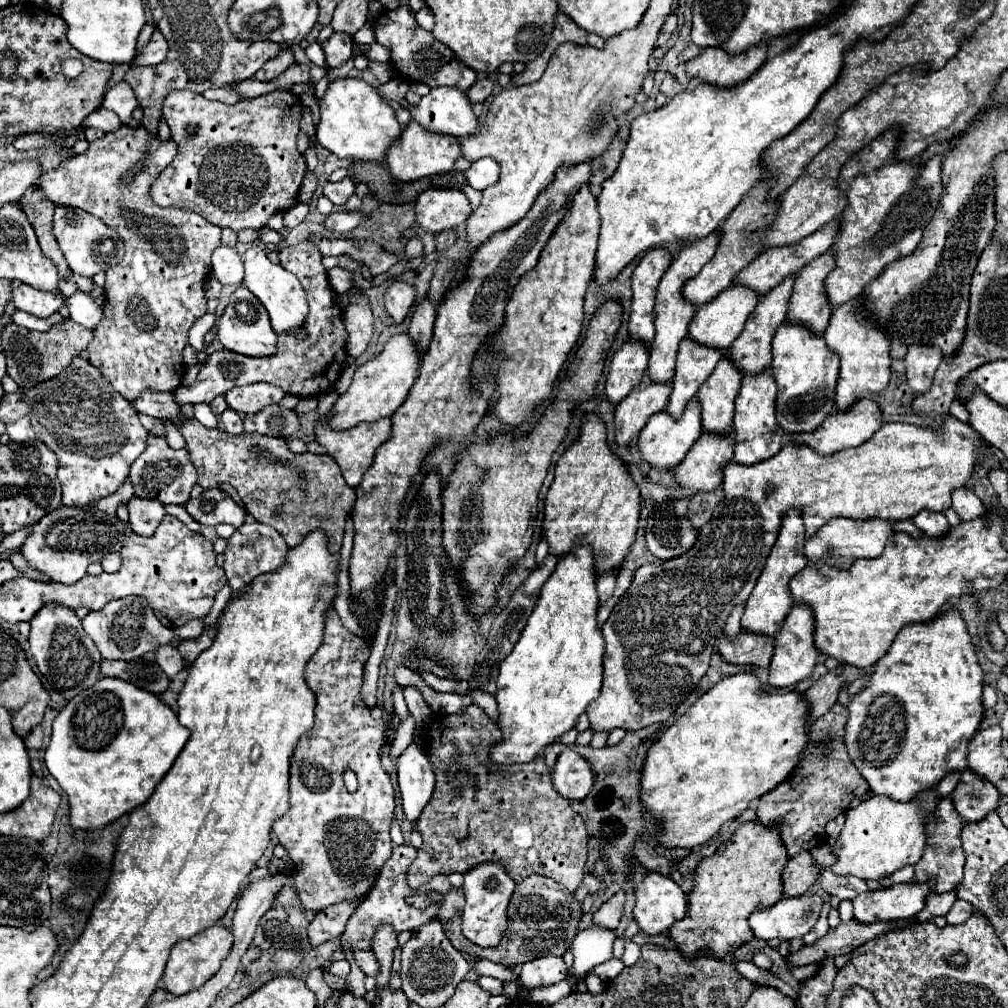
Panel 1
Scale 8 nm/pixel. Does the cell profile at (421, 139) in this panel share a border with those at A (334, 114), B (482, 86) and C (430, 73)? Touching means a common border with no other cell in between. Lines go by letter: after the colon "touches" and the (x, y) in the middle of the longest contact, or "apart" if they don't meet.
A: touches (394, 145)
B: apart
C: apart

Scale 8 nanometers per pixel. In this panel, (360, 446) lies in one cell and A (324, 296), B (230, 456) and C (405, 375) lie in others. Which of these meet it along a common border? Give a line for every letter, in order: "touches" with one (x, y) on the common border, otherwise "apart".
A: touches (326, 393)
B: touches (340, 471)
C: touches (351, 426)

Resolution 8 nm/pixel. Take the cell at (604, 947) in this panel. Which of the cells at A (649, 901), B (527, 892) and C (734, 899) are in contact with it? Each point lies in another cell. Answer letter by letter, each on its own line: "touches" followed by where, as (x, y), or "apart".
A: apart
B: touches (574, 939)
C: apart

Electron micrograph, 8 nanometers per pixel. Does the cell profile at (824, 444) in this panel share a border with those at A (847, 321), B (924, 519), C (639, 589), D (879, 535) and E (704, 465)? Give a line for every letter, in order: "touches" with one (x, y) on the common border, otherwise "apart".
A: touches (846, 411)
B: apart
C: touches (837, 450)
D: apart
E: apart

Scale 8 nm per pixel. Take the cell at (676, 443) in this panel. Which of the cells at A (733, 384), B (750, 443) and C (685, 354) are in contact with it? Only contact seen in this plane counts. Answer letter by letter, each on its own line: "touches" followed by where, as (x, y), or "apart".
A: touches (699, 414)
B: apart
C: touches (682, 413)

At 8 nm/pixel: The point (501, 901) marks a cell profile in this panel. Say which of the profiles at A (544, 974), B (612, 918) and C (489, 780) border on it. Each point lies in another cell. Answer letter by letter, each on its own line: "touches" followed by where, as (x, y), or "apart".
A: apart
B: apart
C: touches (495, 863)

